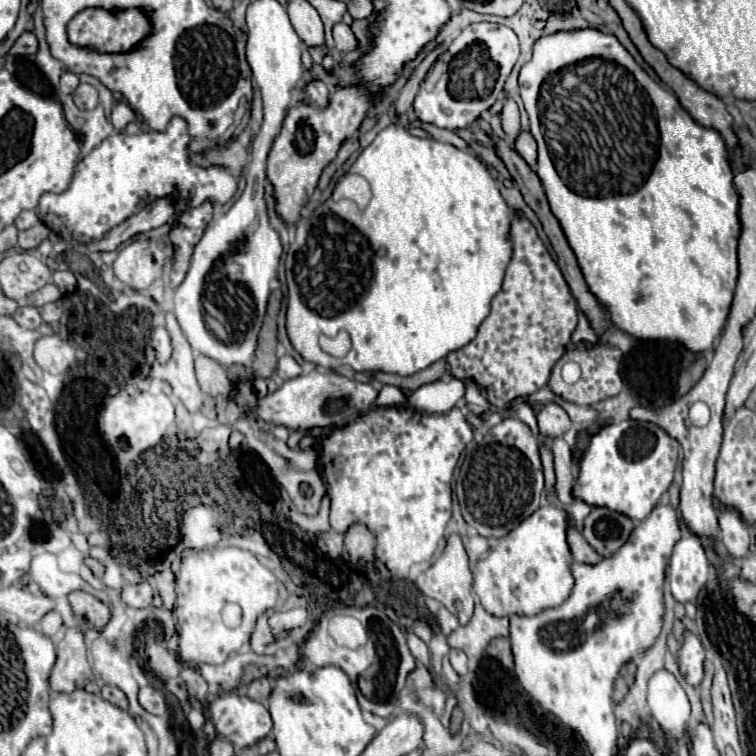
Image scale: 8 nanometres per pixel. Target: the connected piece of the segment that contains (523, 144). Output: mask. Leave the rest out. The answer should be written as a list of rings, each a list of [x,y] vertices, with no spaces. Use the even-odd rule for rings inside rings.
[[[522,132],[514,144],[514,150],[530,164],[534,166],[536,164],[536,140],[530,132]]]

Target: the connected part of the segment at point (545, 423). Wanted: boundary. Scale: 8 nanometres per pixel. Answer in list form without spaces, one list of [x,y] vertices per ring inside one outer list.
[[[554,402],[544,404],[544,408],[538,412],[538,428],[548,438],[558,438],[568,432],[570,418],[568,414]]]

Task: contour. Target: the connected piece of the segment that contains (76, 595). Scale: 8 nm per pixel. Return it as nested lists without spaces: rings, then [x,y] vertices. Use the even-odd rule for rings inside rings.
[[[72,592],[68,596],[72,612],[84,616],[90,624],[102,628],[108,620],[110,620],[110,610],[106,604],[102,604],[100,600],[96,600],[94,596],[86,594],[86,592]]]

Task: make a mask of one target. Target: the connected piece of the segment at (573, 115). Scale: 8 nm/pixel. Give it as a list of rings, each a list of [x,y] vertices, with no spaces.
[[[586,28],[580,32],[556,32],[544,36],[534,44],[534,54],[528,64],[522,66],[518,76],[518,88],[524,108],[530,116],[530,130],[538,140],[538,176],[544,184],[552,214],[558,218],[570,248],[578,258],[578,266],[584,274],[588,290],[608,310],[614,328],[640,340],[674,340],[680,342],[688,352],[704,354],[710,352],[714,340],[720,338],[724,324],[730,314],[734,288],[738,280],[738,236],[742,230],[738,204],[740,196],[734,188],[734,172],[730,152],[724,138],[716,130],[706,130],[698,124],[678,102],[672,90],[664,90],[656,84],[618,42],[616,36],[602,34],[600,30]]]

